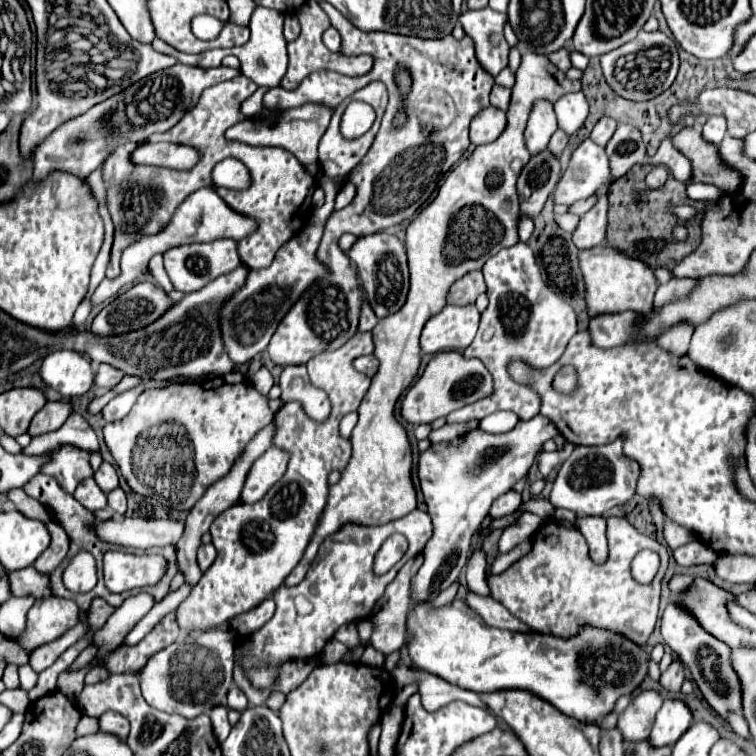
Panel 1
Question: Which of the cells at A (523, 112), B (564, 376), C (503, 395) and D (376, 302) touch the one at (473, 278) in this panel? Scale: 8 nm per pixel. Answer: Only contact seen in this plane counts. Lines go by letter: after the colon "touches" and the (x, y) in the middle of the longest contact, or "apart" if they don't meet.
A: touches (456, 280)
B: apart
C: touches (484, 280)
D: apart

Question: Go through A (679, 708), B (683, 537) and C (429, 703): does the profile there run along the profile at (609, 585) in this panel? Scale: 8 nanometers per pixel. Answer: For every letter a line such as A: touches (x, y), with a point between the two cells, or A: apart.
A: apart
B: touches (667, 547)
C: touches (590, 627)

